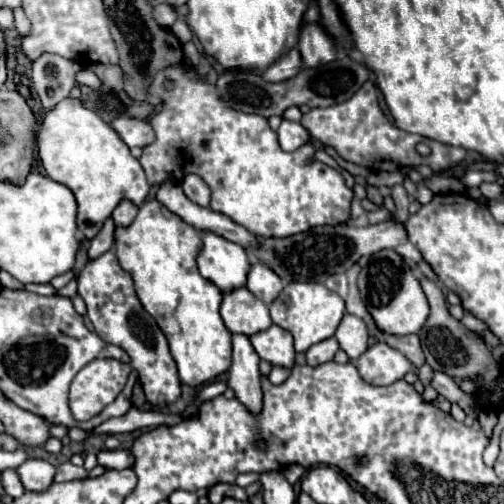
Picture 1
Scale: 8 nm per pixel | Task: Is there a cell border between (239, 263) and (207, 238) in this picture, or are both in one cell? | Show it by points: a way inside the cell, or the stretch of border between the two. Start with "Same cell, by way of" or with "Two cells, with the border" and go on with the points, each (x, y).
Same cell, by way of (231, 263), (221, 249)

